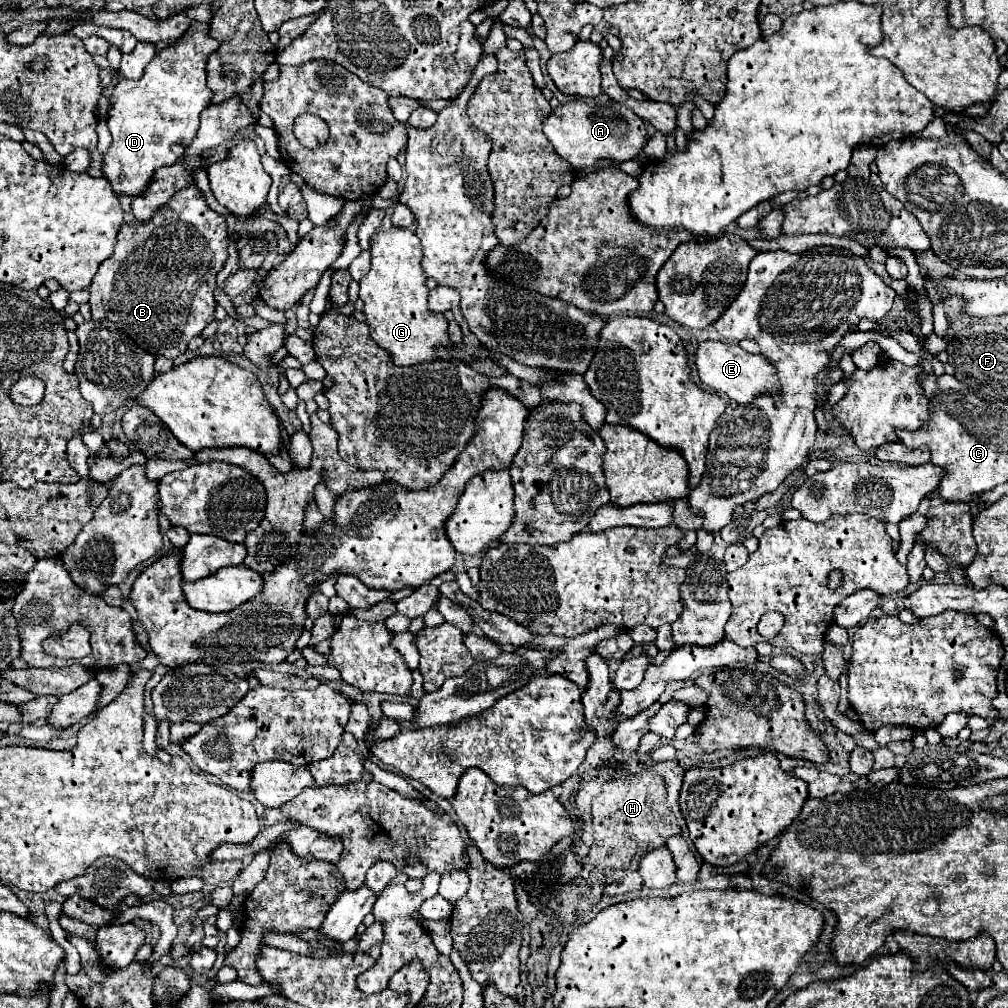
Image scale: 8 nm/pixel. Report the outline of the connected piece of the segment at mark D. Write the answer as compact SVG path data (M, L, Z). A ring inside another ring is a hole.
M194 23L188 33L184 33L174 45L164 47L144 69L144 75L138 81L122 79L110 95L110 111L108 111L108 129L112 133L112 145L102 155L102 175L110 181L116 197L140 195L150 183L154 171L164 165L172 165L178 157L184 155L188 143L196 137L198 117L202 109L208 107L212 99L212 91L206 87L206 57L218 49L218 41L208 35L206 23Z

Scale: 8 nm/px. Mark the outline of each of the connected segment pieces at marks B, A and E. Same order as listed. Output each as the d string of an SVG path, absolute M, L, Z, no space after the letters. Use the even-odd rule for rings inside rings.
M196 185L180 189L162 209L154 213L150 221L122 225L112 257L100 265L90 285L92 319L112 321L144 351L176 359L186 351L190 339L200 335L202 329L214 319L216 275L226 265L228 243L224 217L206 205L202 191Z
M570 101L566 105L558 105L546 117L544 133L552 143L554 151L574 169L592 167L600 159L610 159L616 163L636 159L648 141L644 121L626 105L616 101L610 101L606 105L588 105L584 101Z
M700 341L694 353L694 363L698 369L698 377L704 385L708 385L716 393L724 393L728 399L746 405L754 397L762 393L778 393L778 377L772 363L762 355L752 355L744 351L736 343L722 343L722 341Z

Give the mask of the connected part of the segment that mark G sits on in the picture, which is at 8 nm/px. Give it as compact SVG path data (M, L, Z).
M396 229L378 233L370 245L372 269L360 281L360 299L364 301L364 315L370 329L370 337L378 347L388 351L390 359L398 367L410 367L416 363L436 361L436 347L442 345L448 351L454 347L448 337L448 321L442 313L432 313L426 305L428 287L422 271L422 249L416 233L408 229Z

